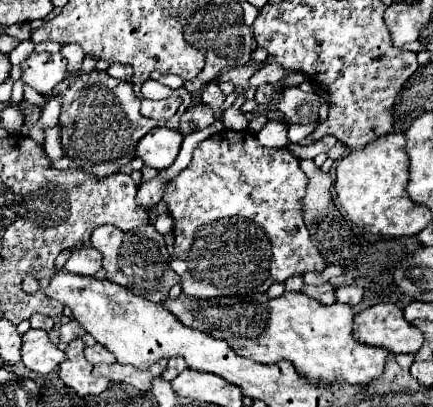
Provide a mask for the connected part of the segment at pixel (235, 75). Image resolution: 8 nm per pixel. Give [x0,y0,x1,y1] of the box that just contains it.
[217,65,261,91]

